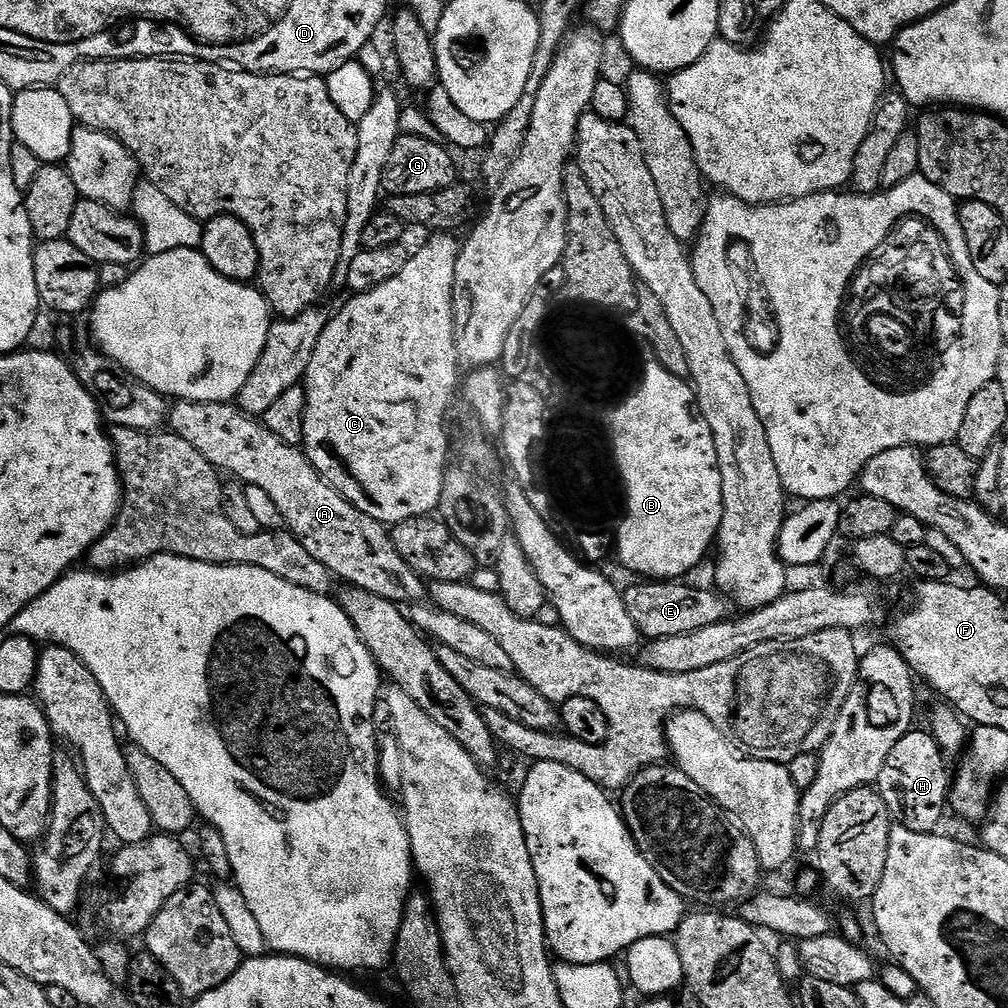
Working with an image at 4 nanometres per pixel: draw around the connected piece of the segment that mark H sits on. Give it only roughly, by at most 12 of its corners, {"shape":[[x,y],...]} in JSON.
{"shape":[[931,731],[898,738],[878,781],[895,823],[936,832],[949,761]]}

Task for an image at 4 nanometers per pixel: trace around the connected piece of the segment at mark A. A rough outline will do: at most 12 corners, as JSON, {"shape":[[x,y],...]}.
{"shape":[[177,401],[168,424],[267,492],[337,581],[429,599],[391,531],[300,448],[230,402]]}

